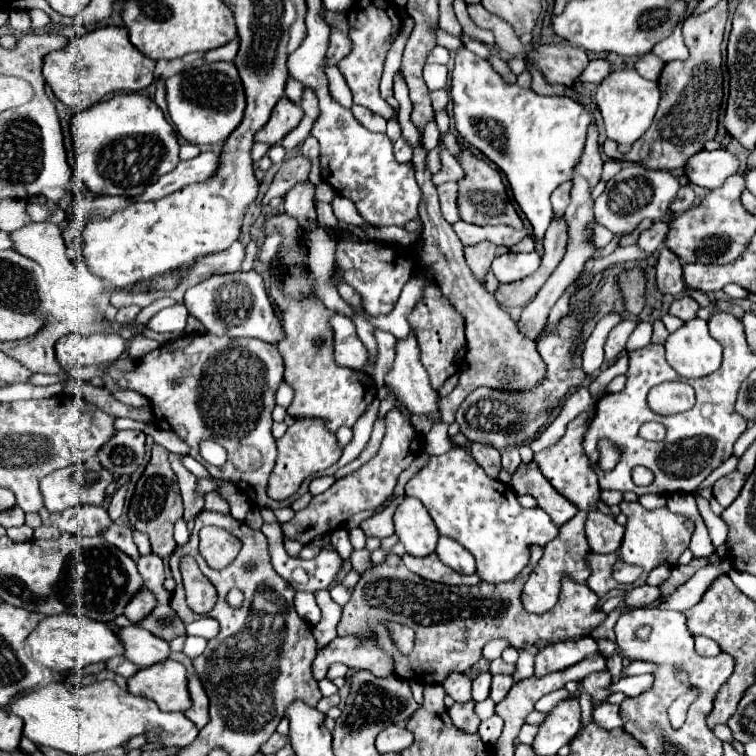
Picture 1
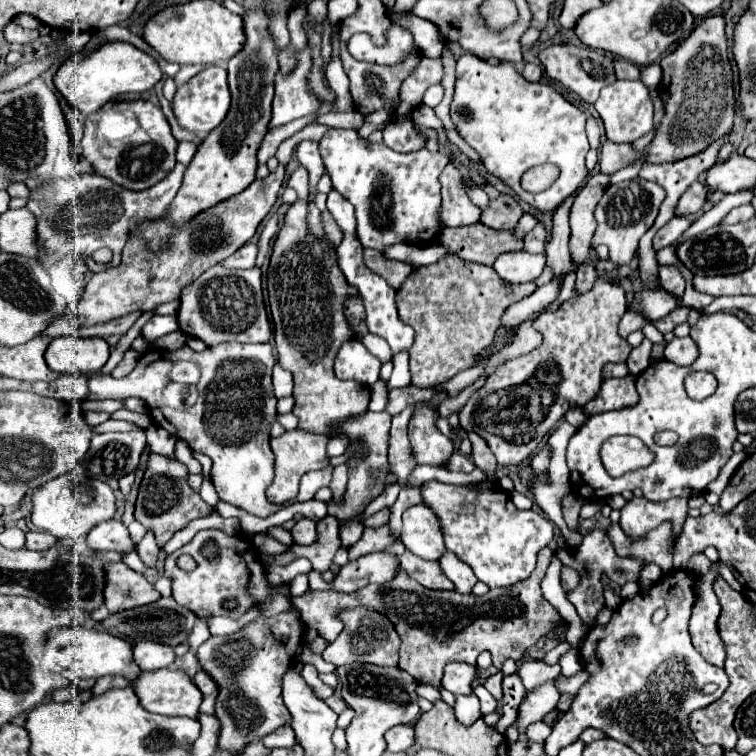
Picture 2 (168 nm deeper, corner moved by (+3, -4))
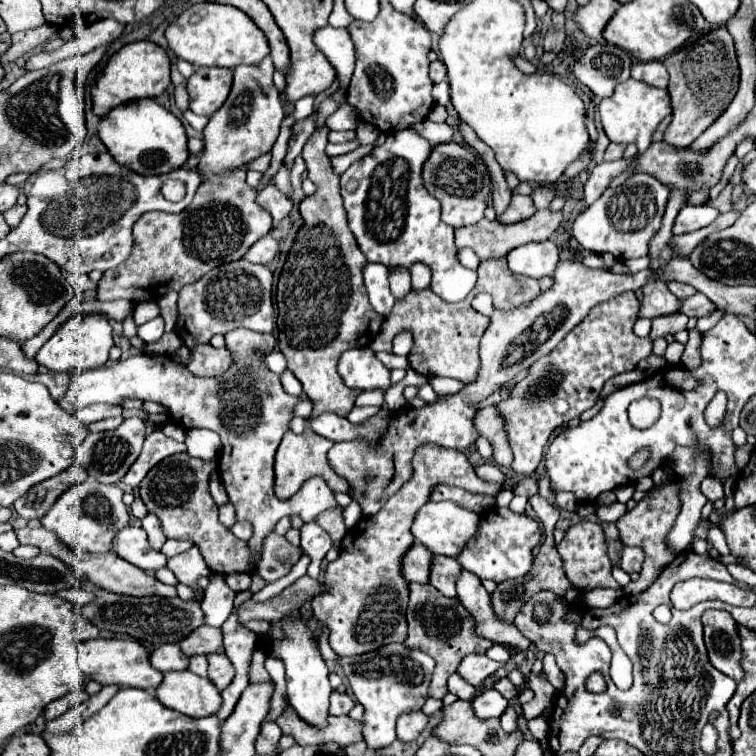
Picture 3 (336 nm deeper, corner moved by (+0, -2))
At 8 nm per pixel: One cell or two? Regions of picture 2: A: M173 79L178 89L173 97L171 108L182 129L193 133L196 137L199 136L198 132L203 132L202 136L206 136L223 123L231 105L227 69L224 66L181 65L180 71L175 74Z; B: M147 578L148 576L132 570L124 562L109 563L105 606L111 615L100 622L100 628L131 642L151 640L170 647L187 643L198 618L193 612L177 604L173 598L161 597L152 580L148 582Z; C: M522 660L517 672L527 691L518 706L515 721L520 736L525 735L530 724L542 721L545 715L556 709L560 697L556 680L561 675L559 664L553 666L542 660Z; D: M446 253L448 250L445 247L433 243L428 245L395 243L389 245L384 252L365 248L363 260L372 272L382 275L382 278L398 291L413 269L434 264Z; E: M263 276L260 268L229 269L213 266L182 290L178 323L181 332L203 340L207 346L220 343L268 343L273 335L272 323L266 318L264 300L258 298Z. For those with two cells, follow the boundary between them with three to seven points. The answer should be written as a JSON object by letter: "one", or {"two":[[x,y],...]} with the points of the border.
{"A":{"two":[[206,66],[192,77],[178,87]]},"B":{"two":[[161,597],[151,603],[111,613]]},"C":{"two":[[555,680],[553,678],[549,679],[527,691]]},"D":{"two":[[384,252],[389,258],[407,261],[413,268]]},"E":"one"}

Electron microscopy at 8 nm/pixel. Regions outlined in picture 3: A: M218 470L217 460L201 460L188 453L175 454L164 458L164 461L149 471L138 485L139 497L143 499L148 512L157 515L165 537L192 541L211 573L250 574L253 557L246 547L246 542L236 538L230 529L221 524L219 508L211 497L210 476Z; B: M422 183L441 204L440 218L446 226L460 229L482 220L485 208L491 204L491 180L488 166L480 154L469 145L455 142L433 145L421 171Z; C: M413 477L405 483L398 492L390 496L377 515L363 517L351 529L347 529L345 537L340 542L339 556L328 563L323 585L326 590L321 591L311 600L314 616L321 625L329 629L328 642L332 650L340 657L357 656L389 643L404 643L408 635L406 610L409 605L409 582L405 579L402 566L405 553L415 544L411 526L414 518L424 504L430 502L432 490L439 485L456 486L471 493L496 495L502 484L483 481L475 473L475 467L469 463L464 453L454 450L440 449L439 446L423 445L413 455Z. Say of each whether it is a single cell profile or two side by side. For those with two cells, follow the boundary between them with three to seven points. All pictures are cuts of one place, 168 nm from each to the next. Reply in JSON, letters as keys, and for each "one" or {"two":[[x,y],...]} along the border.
{"A":"one","B":"one","C":"one"}

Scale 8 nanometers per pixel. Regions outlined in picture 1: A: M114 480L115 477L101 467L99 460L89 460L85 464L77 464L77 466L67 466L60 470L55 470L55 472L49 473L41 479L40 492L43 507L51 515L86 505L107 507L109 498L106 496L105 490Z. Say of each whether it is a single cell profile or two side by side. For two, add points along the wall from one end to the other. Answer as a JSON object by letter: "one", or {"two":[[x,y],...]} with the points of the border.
{"A":"one"}

